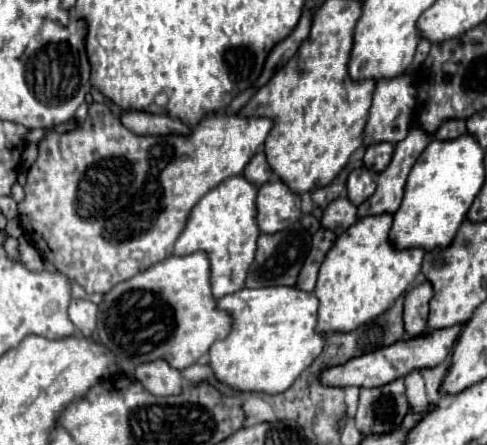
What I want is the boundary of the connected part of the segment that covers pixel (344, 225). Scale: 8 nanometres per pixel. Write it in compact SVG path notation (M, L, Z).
M335 198L321 216L323 228L333 230L335 234L343 234L357 220L357 206L347 198Z

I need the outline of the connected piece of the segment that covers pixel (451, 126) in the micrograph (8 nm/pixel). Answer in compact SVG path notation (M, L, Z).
M447 120L437 130L435 138L459 138L459 134L465 134L465 132L467 132L465 120Z

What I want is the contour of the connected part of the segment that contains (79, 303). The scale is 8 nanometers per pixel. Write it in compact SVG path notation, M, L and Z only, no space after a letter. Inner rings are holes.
M71 300L69 318L75 324L75 328L79 330L79 334L83 334L85 338L95 340L97 306L93 302L87 302L87 300Z

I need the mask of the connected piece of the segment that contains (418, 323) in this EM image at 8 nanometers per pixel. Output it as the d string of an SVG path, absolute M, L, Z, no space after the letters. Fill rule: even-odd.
M421 282L413 286L405 294L403 302L403 322L409 336L419 336L427 330L427 314L429 314L429 300L433 294L431 282Z

